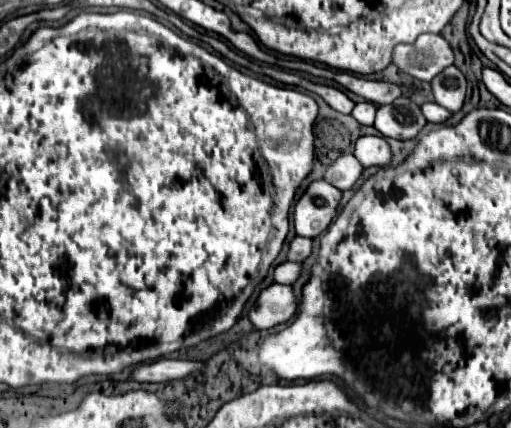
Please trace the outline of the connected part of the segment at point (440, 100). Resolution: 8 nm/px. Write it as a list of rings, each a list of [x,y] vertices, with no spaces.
[[[452,65],[432,81],[432,91],[438,105],[456,113],[462,109],[466,99],[466,79],[462,71]]]

